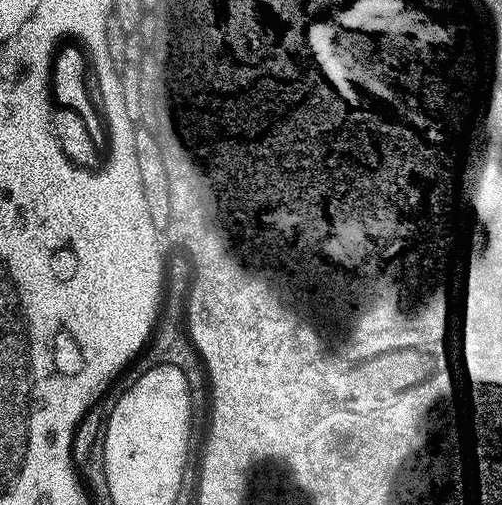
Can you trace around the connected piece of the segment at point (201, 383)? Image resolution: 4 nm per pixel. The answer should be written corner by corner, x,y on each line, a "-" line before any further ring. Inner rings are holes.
170,222
157,227
159,237
165,241
165,247
161,249
159,260
159,290
161,295
161,311
155,317
157,335
163,337
163,333
179,333
183,337
183,345
191,349
191,357
195,357
195,369
199,369
199,378
187,377
187,369
183,365
175,365
175,361
156,361
153,363
158,368
173,367
181,371
184,382
188,383
189,398
189,447
188,454
203,456
211,450
211,437
215,437
215,373
211,373
211,361
207,361
207,353
199,349
199,341
195,341
195,329
191,329
191,297
195,297
195,280
199,278
197,266
193,255
173,235
173,227

